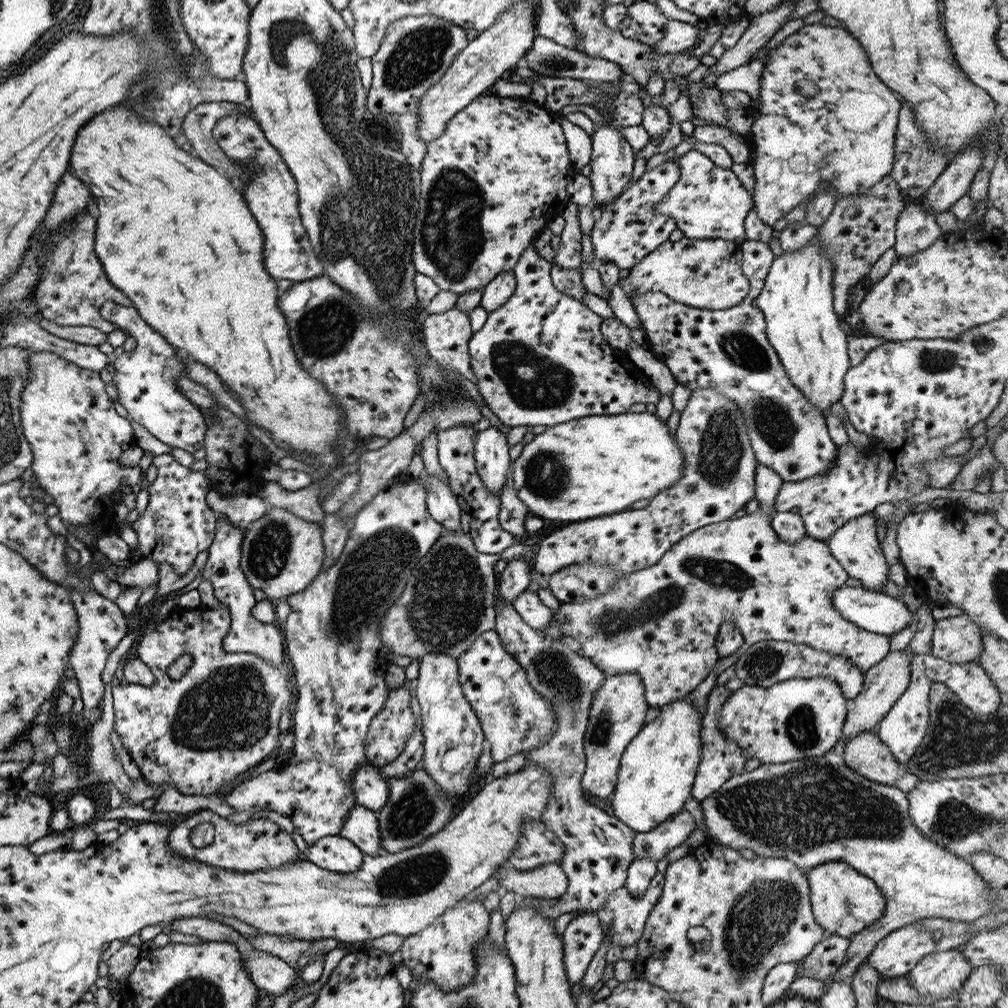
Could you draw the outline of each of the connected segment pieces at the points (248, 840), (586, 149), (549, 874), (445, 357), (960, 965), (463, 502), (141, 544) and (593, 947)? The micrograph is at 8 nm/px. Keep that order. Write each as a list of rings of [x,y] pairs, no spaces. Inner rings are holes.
[[[200,810],[174,821],[170,831],[167,832],[166,840],[168,849],[182,858],[192,858],[192,860],[207,866],[216,866],[235,872],[254,872],[254,870],[278,868],[278,866],[295,863],[300,859],[300,850],[291,840],[291,836],[285,830],[279,830],[275,823],[262,817],[249,818],[244,823],[233,824],[227,819],[219,817],[216,812]],[[201,822],[212,824],[215,834],[210,844],[195,848],[189,843],[189,834],[191,828]]]
[[[564,118],[559,124],[567,144],[567,156],[569,156],[571,167],[576,171],[590,161],[591,138],[582,128],[573,125]]]
[[[545,863],[528,871],[518,871],[504,864],[493,875],[500,879],[499,891],[509,890],[516,897],[555,899],[567,890],[568,885],[559,863]]]
[[[453,305],[439,314],[425,315],[422,319],[423,351],[443,369],[451,370],[453,374],[470,380],[475,385],[476,380],[470,369],[468,355],[468,340],[472,333],[467,313],[460,311],[457,305]]]
[[[956,946],[949,950],[931,951],[905,974],[905,977],[919,994],[931,994],[938,1000],[952,996],[955,991],[959,990],[972,969],[971,963],[963,956],[962,949],[963,946]]]
[[[453,425],[445,430],[438,430],[436,432],[438,463],[447,475],[448,486],[460,508],[460,532],[471,537],[475,550],[485,554],[500,555],[506,548],[515,546],[523,538],[517,540],[514,534],[499,526],[499,497],[488,491],[475,468],[473,454],[475,432],[476,430],[471,425]]]
[[[170,453],[155,455],[150,464],[155,466],[156,474],[147,488],[147,505],[130,524],[137,537],[137,552],[135,557],[131,556],[131,564],[151,558],[157,565],[163,562],[171,565],[178,577],[185,574],[197,554],[212,543],[217,513],[206,503],[210,486],[203,471],[181,466]]]
[[[592,913],[573,917],[561,934],[563,966],[570,986],[581,980],[604,937],[602,922]]]

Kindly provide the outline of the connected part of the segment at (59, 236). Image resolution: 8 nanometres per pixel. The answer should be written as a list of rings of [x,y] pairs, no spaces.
[[[92,211],[75,215],[75,220],[63,224],[48,238],[40,275],[34,286],[34,302],[43,318],[59,326],[90,326],[103,334],[115,330],[116,326],[101,318],[100,306],[111,301],[131,307],[132,302],[117,290],[105,276],[99,259],[94,253],[95,217]]]

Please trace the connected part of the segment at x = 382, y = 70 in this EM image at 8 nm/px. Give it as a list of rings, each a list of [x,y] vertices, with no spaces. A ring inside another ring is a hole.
[[[410,14],[392,21],[379,48],[370,56],[373,76],[371,87],[366,92],[366,111],[371,115],[384,113],[399,116],[404,113],[417,113],[415,109],[419,105],[419,98],[431,86],[437,85],[455,55],[467,46],[466,29],[430,14]]]

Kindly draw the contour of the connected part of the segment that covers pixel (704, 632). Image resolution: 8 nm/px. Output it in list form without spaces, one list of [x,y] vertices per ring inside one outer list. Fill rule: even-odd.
[[[758,463],[755,467],[754,476],[754,499],[759,504],[759,509],[756,512],[740,514],[734,521],[730,522],[714,522],[686,534],[681,540],[670,546],[667,553],[656,564],[617,578],[617,581],[613,583],[613,587],[607,593],[603,593],[603,595],[599,595],[595,599],[579,603],[560,603],[557,610],[552,613],[552,619],[557,622],[559,632],[563,634],[563,637],[567,636],[577,640],[581,646],[580,654],[587,657],[605,675],[638,674],[643,683],[644,700],[648,706],[663,706],[667,705],[669,701],[684,698],[711,672],[717,662],[716,635],[723,622],[731,622],[741,632],[741,636],[744,638],[743,644],[745,645],[762,640],[806,644],[820,651],[837,654],[837,656],[840,654],[843,658],[849,660],[851,664],[859,668],[861,672],[865,672],[888,653],[890,638],[883,636],[883,634],[873,634],[867,632],[867,630],[857,628],[851,622],[843,619],[835,610],[835,607],[832,605],[831,594],[835,592],[835,588],[843,586],[848,578],[845,570],[839,566],[837,559],[831,556],[831,551],[823,541],[805,537],[803,543],[789,545],[777,538],[777,535],[771,528],[770,517],[775,513],[773,506],[774,498],[777,496],[782,483],[782,478],[778,474],[775,474],[770,468],[763,466],[762,463]]]

